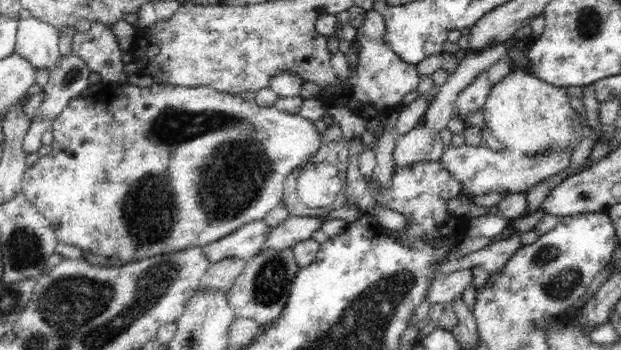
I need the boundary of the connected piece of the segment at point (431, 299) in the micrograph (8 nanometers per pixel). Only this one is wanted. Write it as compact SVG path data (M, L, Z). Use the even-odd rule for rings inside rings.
M471 268L460 269L450 275L438 275L430 284L428 291L425 293L425 299L428 303L449 303L455 297L462 295L464 289L473 283Z

